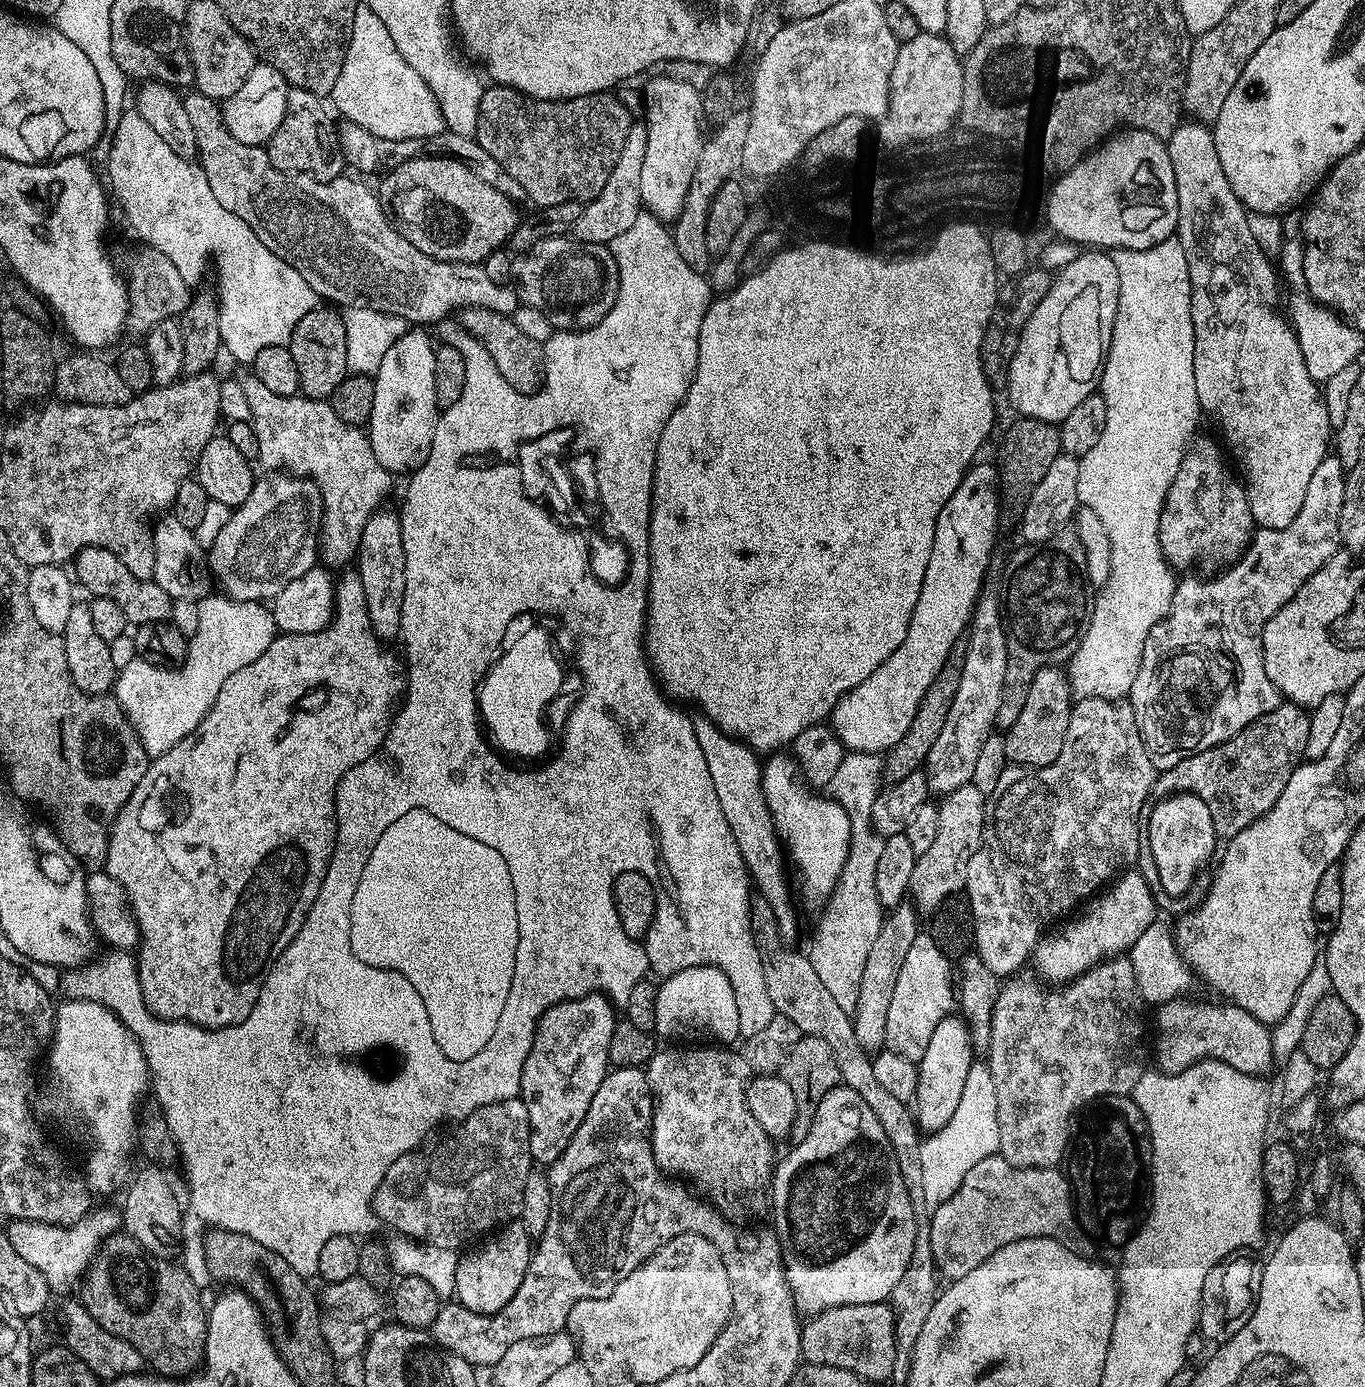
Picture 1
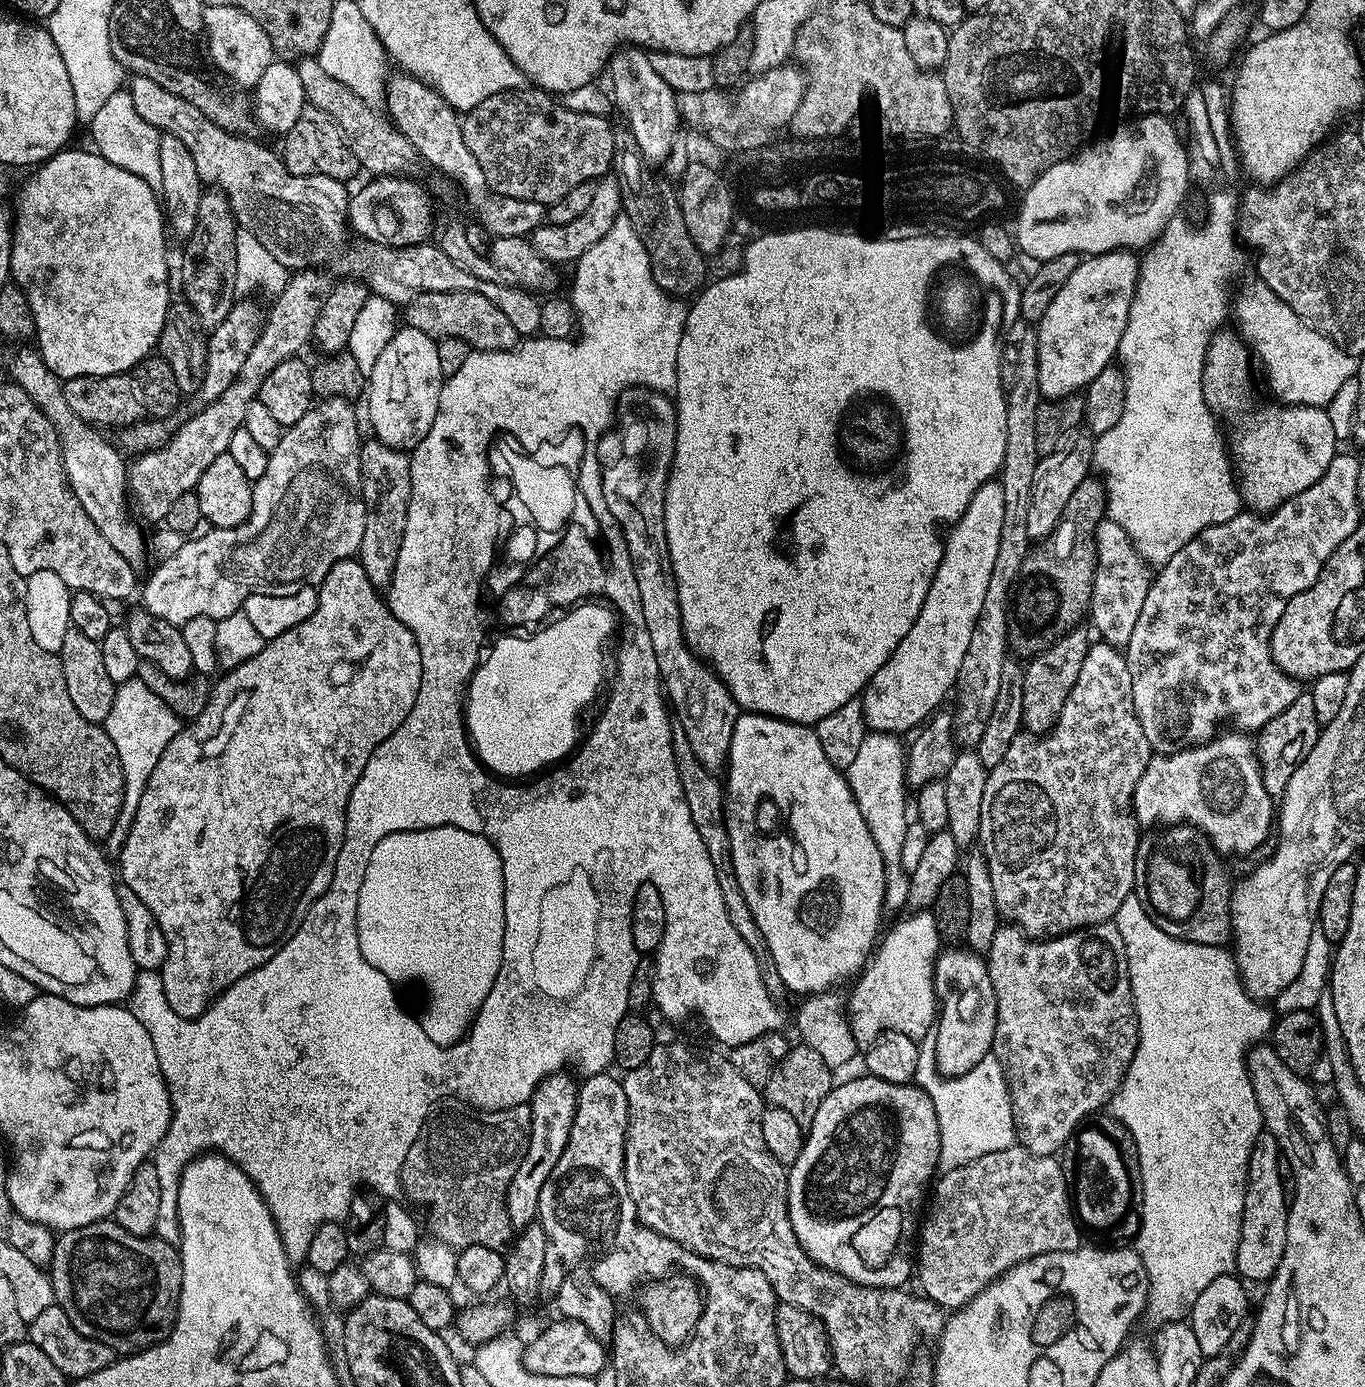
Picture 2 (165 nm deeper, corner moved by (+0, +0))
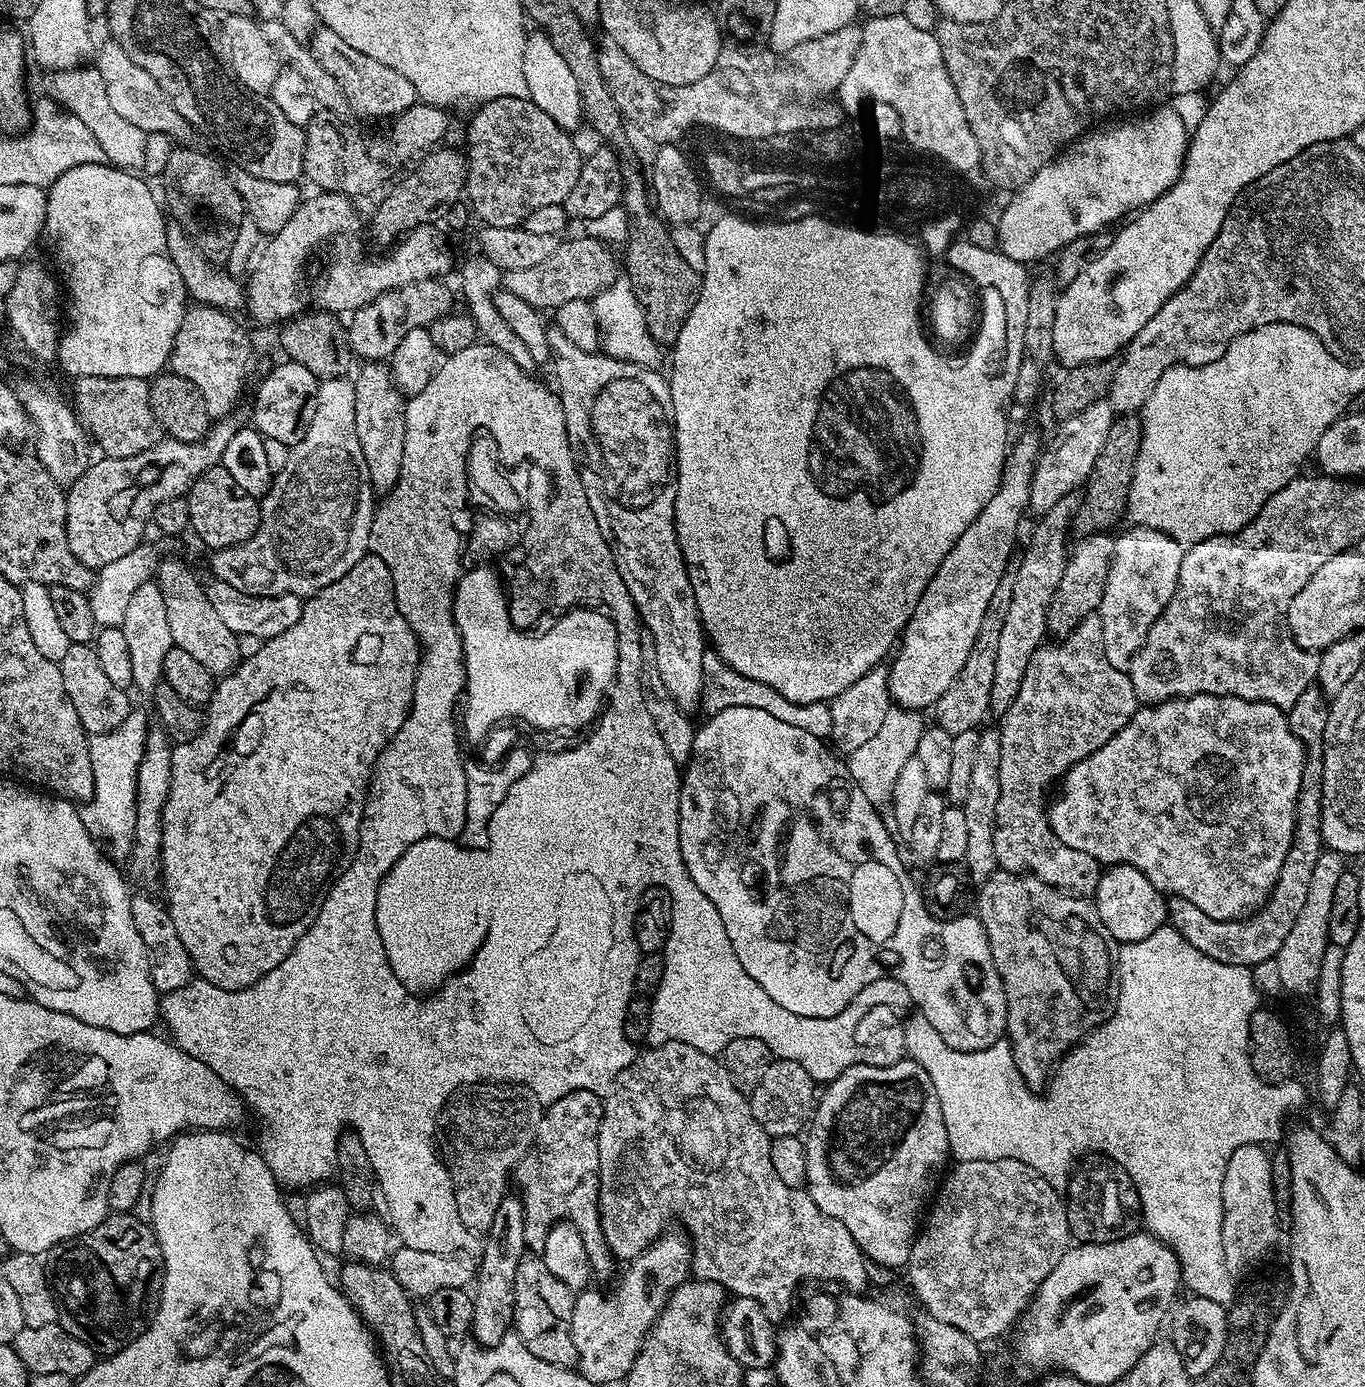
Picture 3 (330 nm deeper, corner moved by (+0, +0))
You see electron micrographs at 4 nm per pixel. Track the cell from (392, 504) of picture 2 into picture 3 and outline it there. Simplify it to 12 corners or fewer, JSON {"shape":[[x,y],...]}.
{"shape":[[387,363],[352,380],[354,430],[373,489],[402,468],[406,397]]}

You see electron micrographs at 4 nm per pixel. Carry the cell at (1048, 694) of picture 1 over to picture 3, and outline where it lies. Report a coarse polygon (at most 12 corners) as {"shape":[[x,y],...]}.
{"shape":[[1115,539],[1071,549],[1047,631],[1068,636],[1099,613]]}

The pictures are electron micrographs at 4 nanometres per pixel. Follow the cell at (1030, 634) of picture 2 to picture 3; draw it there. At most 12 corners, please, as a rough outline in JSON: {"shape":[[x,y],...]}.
{"shape":[[1139,415],[1113,419],[1071,531],[1111,533],[1125,519]]}

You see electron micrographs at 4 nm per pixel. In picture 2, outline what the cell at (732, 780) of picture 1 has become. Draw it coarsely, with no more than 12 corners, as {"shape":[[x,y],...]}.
{"shape":[[621,392],[596,441],[658,658],[694,758],[728,763],[736,700],[684,637],[664,499],[665,393]]}

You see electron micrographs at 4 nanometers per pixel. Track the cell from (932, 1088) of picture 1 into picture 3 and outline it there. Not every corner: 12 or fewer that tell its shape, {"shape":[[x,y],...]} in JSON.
{"shape":[[709,715],[687,879],[790,1014],[882,970],[946,1046],[1008,1027],[982,922],[940,920],[847,763]]}

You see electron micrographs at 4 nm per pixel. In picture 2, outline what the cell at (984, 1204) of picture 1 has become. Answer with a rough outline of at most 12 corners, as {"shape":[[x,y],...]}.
{"shape":[[1013,1146],[935,1181],[919,1291],[965,1308],[1081,1247],[1056,1156]]}

